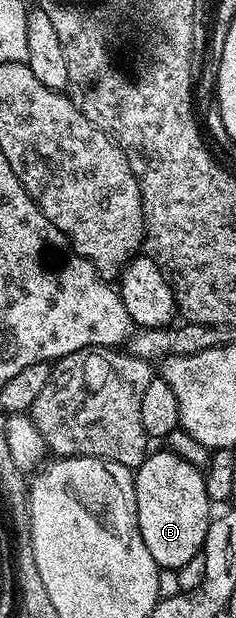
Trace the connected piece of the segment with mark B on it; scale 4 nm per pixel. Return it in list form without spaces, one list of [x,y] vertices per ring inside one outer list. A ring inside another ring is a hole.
[[[169,450],[153,451],[144,457],[140,467],[135,469],[136,501],[138,502],[138,526],[142,534],[142,542],[146,542],[146,550],[150,550],[150,558],[159,568],[178,570],[190,562],[190,558],[201,555],[201,548],[206,538],[210,513],[210,501],[204,485],[204,472],[199,467],[191,465],[182,457]]]

